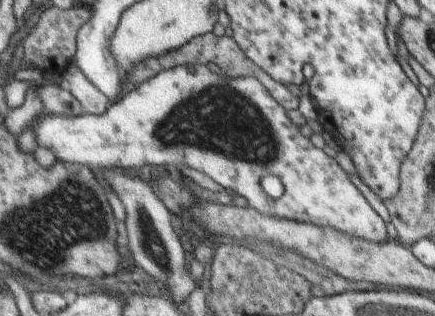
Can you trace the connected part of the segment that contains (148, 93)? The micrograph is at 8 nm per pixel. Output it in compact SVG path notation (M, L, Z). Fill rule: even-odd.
M176 65L172 69L164 69L160 73L156 73L154 77L148 77L147 81L142 81L138 86L128 88L124 91L122 99L112 103L108 109L102 113L102 115L90 115L83 113L81 116L65 117L62 115L47 114L42 119L34 119L29 125L34 127L36 131L36 147L40 149L48 149L52 155L53 161L64 161L74 163L78 165L87 166L88 169L92 169L92 173L102 171L102 169L128 169L139 168L143 165L150 165L155 167L161 167L164 171L170 171L166 169L166 165L174 165L178 167L178 171L188 167L198 172L198 165L200 165L200 171L202 174L209 177L212 181L220 185L224 190L230 189L234 194L243 197L248 202L249 208L252 208L260 214L264 214L270 217L278 217L278 219L290 219L290 221L302 221L304 223L312 223L312 225L318 225L320 227L328 227L339 230L346 233L351 237L359 239L366 239L366 241L372 241L373 243L385 243L386 229L384 229L384 223L382 219L374 213L374 209L366 203L366 199L360 195L360 191L348 181L346 173L334 163L334 159L328 159L324 157L324 153L316 147L310 145L310 140L307 137L298 133L296 125L288 121L286 113L284 113L284 107L280 106L275 98L272 97L267 91L267 87L262 82L256 81L254 77L233 77L227 75L222 77L216 75L206 67L206 65ZM267 174L277 177L283 187L283 192L280 197L272 198L264 193L260 186L261 178Z

